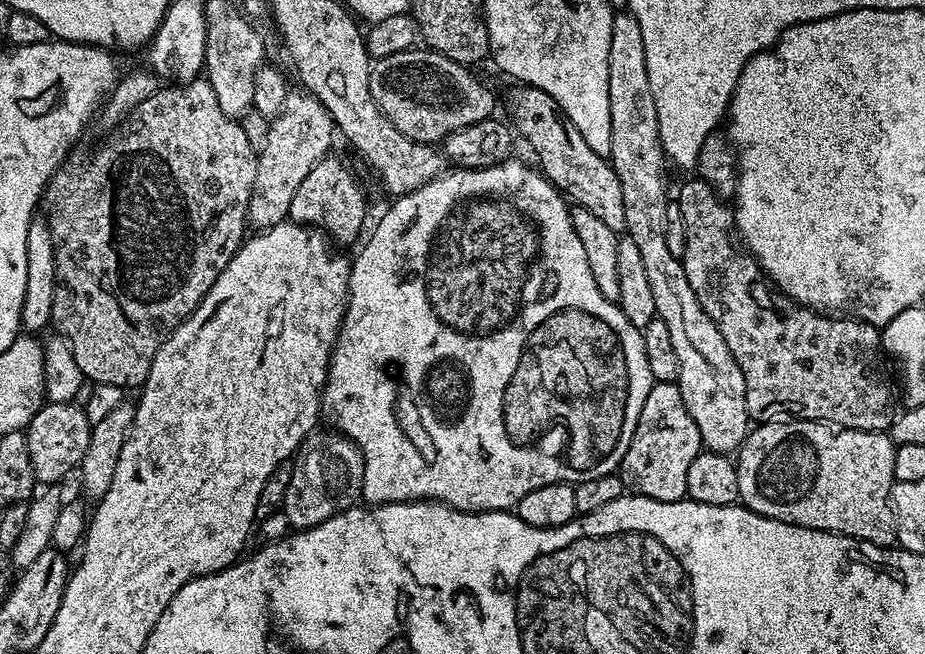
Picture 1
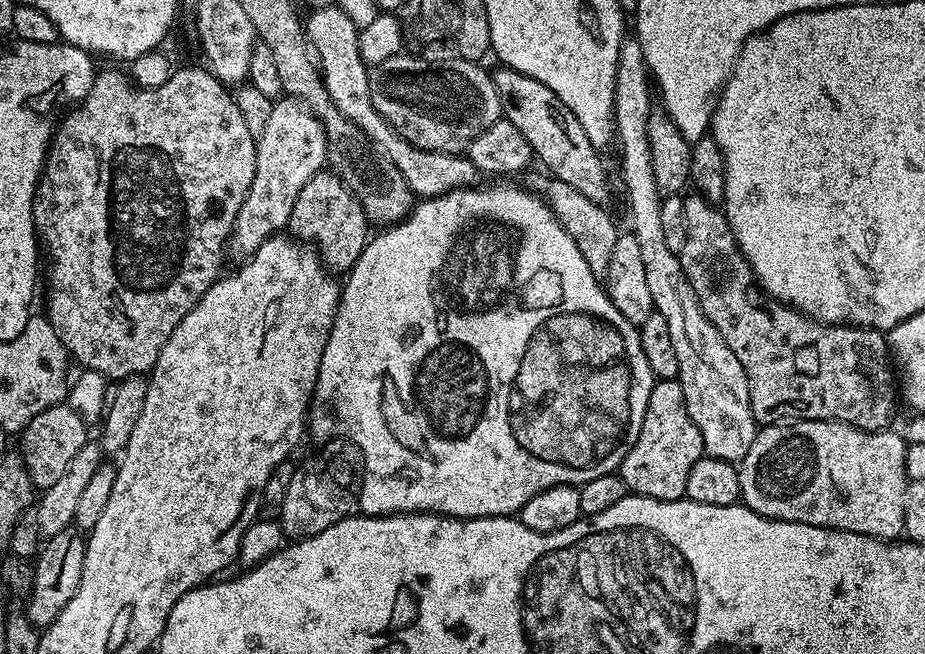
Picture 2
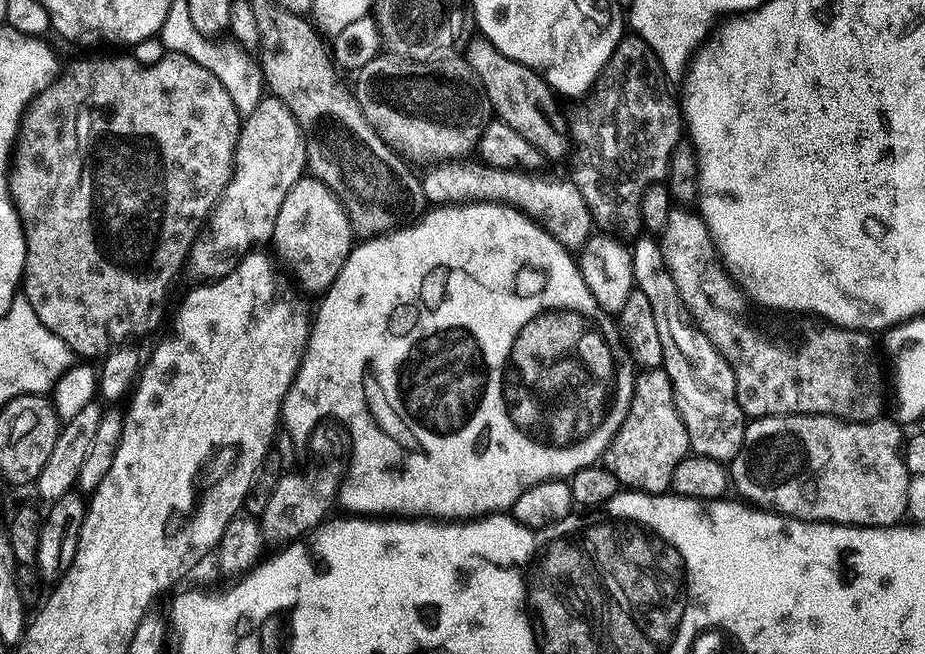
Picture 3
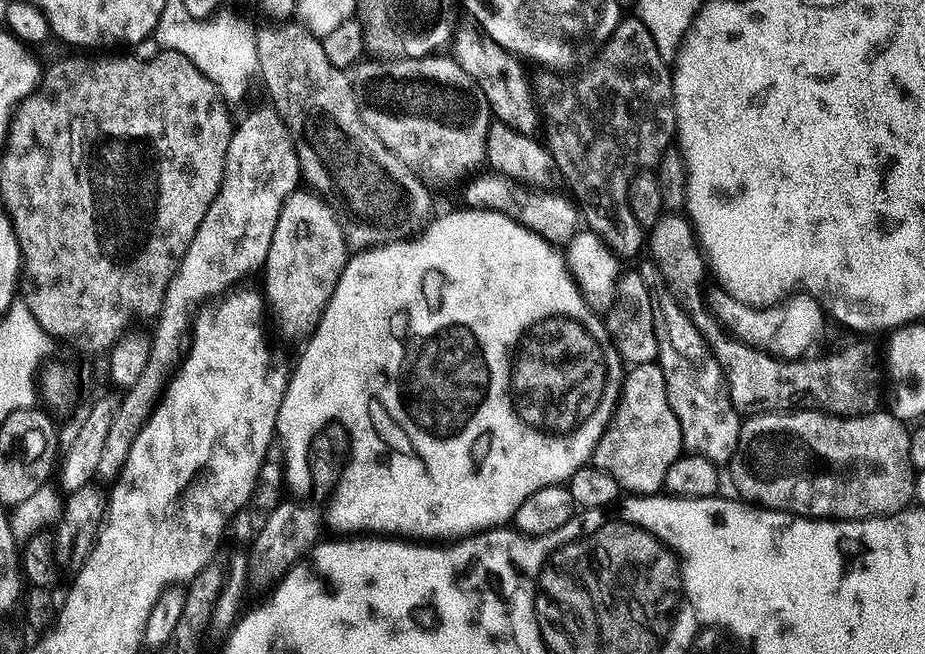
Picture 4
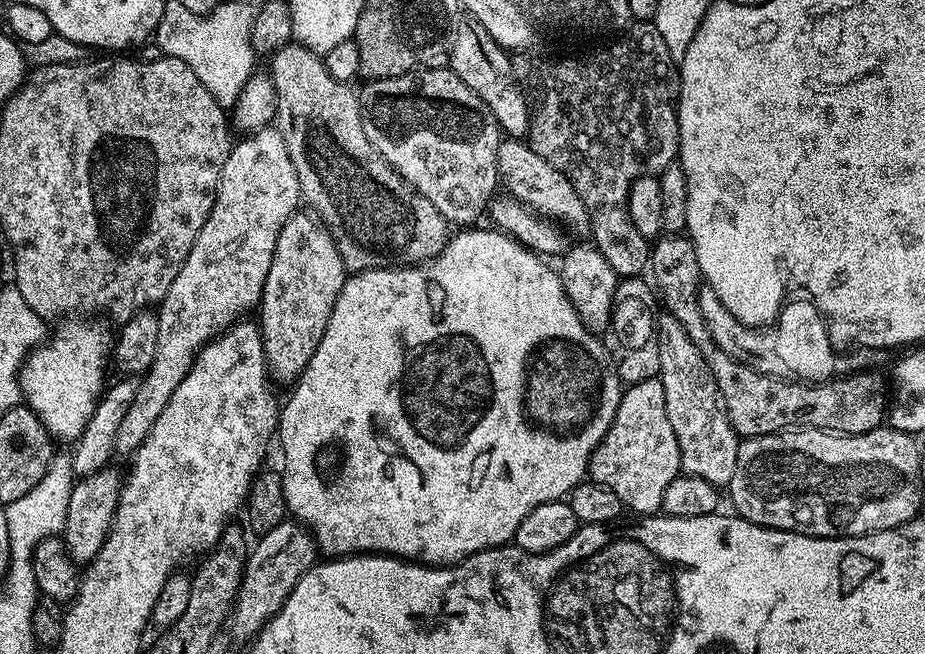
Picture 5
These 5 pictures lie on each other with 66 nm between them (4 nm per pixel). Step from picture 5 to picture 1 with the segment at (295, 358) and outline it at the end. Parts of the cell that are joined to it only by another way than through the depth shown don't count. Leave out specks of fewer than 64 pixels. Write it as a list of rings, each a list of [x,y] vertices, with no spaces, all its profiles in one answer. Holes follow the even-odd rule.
[[[325,156],[316,163],[314,170],[310,170],[310,174],[306,174],[302,186],[298,186],[294,194],[294,202],[290,202],[288,220],[307,224],[327,234],[337,245],[352,244],[361,239],[360,231],[364,228],[368,208],[364,205],[364,192],[359,182],[352,177],[351,170],[334,156]]]

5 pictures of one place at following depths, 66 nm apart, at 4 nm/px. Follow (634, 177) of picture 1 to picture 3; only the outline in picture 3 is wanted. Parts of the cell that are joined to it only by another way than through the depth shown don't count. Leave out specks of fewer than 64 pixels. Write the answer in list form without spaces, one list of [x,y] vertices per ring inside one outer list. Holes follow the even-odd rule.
[[[648,234],[636,237],[631,245],[635,291],[654,314],[658,338],[662,341],[663,370],[670,378],[678,414],[686,426],[689,449],[697,456],[729,462],[744,448],[746,417],[736,393],[734,370],[724,355],[693,326],[692,318],[684,308],[678,286],[663,261],[659,239]]]

